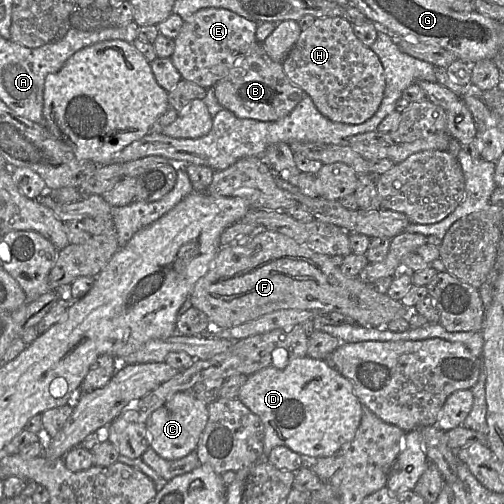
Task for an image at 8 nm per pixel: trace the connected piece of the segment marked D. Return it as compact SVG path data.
M307 355L289 360L284 368L277 368L272 364L250 375L241 388L238 399L256 414L264 425L264 447L259 461L268 460L271 450L279 445L285 445L300 455L312 458L332 456L353 440L362 418L363 404L349 379L327 361Z

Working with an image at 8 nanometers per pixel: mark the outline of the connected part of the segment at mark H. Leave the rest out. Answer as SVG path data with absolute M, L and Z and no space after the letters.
M343 17L315 19L310 27L301 31L296 44L282 61L282 67L290 81L307 93L318 111L332 121L361 124L380 106L385 89L383 66L378 56L357 39L352 24Z

